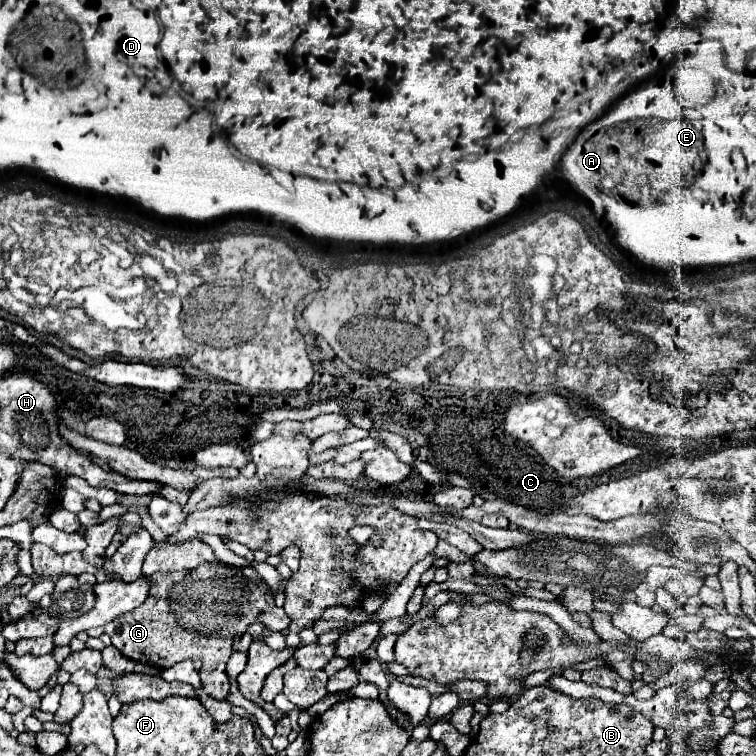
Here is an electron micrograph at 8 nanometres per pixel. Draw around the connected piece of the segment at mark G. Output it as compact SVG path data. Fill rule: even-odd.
M204 562L198 566L198 570L184 570L184 572L156 572L150 576L150 596L146 602L126 614L120 614L116 620L108 622L104 626L104 632L112 638L112 644L130 660L154 664L158 668L170 668L176 662L198 658L202 662L200 675L203 690L216 698L222 700L228 696L230 690L230 678L226 676L226 662L232 654L232 640L236 634L244 634L250 624L264 624L272 632L282 632L290 626L290 618L282 608L274 604L274 596L264 580L250 580L244 576L242 566L232 564L212 564Z

